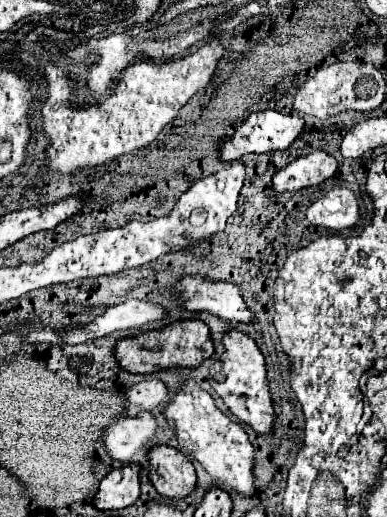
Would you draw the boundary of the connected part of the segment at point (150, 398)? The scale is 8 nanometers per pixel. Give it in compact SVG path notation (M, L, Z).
M157 378L141 380L127 390L125 416L137 416L139 412L149 412L165 398L167 398L167 388L161 380Z

